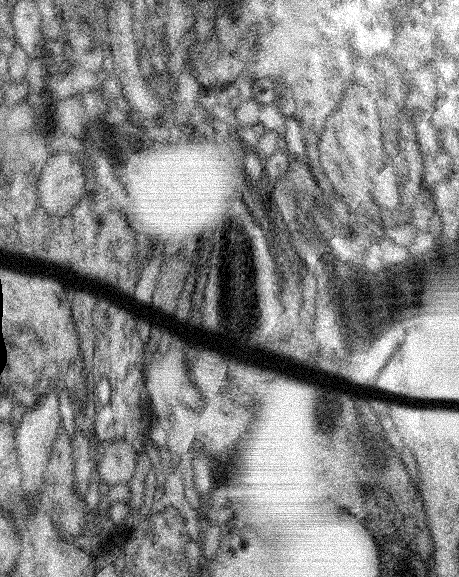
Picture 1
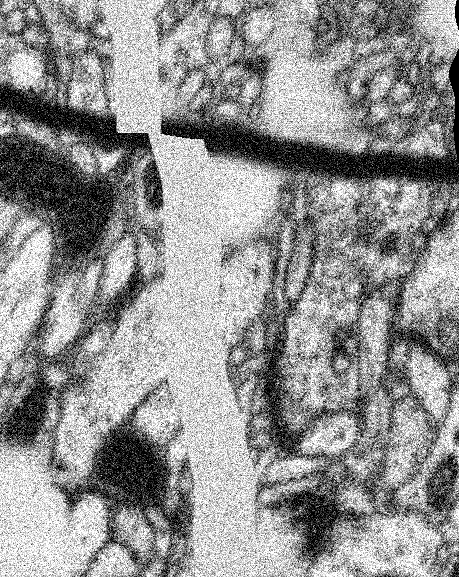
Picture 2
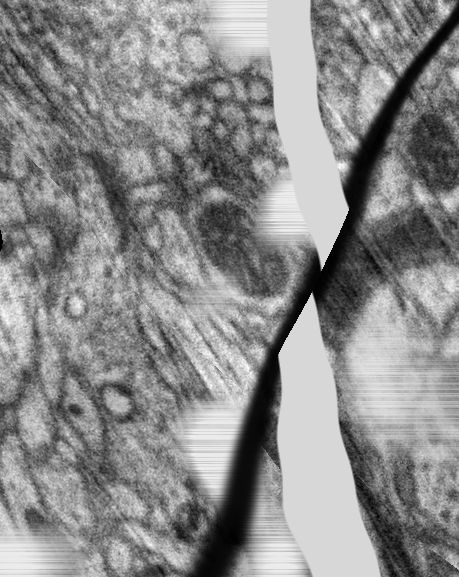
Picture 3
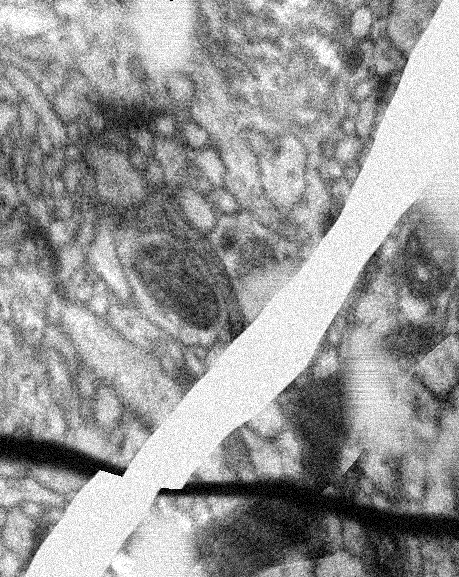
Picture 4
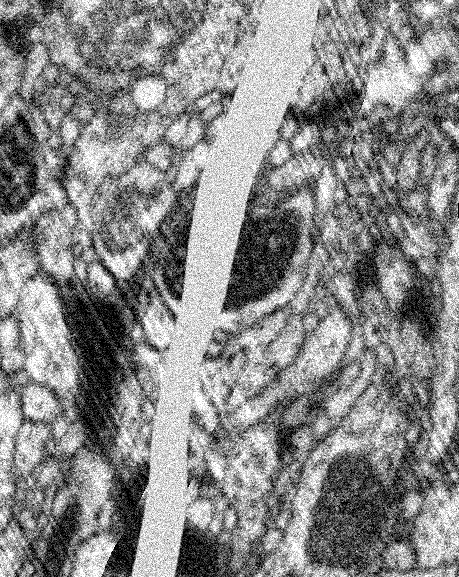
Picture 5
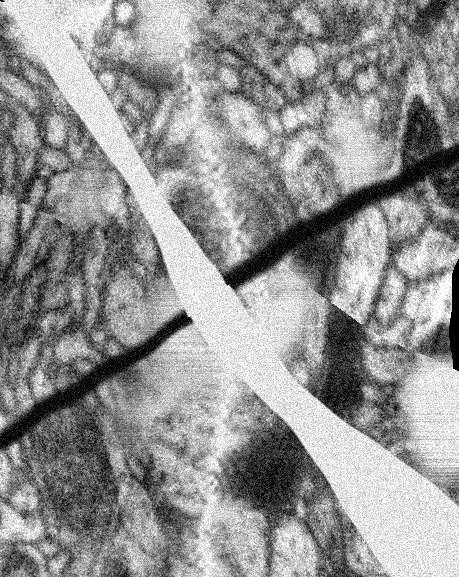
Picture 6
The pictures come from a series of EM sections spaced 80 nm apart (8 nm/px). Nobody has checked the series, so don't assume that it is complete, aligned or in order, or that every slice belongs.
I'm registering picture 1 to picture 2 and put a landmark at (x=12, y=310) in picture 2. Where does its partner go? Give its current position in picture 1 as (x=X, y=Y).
(x=402, y=377)

